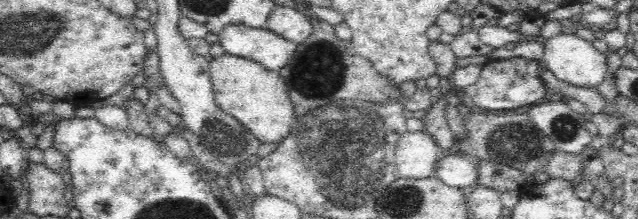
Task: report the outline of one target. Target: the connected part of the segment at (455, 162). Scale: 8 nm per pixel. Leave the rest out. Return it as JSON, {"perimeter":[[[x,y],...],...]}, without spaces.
{"perimeter":[[[443,154],[435,163],[433,176],[452,189],[469,191],[477,186],[477,164],[460,154]]]}

